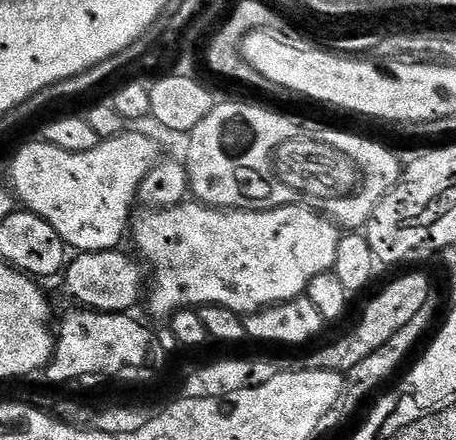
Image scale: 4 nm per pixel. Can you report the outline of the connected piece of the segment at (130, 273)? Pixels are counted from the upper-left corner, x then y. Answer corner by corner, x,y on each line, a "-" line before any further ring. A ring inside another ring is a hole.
108,249
107,251
99,251
98,253
77,253
76,256
68,262
67,268
64,270
65,277
65,293
71,300
77,301
78,306
87,309
96,309
99,313
129,313
137,304
142,304
143,294
147,289
147,277
141,274
143,265
136,256
128,257
127,254
121,253
117,249

